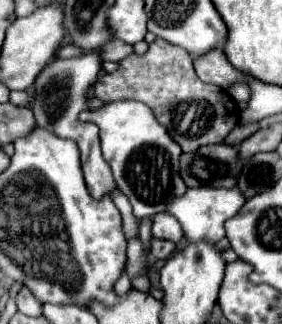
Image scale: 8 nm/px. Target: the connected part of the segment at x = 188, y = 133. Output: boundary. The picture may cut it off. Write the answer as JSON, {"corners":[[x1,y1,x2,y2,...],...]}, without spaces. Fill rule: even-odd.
{"corners":[[156,38,146,54,130,54,118,62,118,70,104,74,94,94,104,102,116,100,140,100,152,108,158,122,168,128,168,134,180,144,184,152,196,152,208,144,220,144,228,132,238,124,240,110,236,102,220,86,202,82,192,66,192,58,176,46]]}

